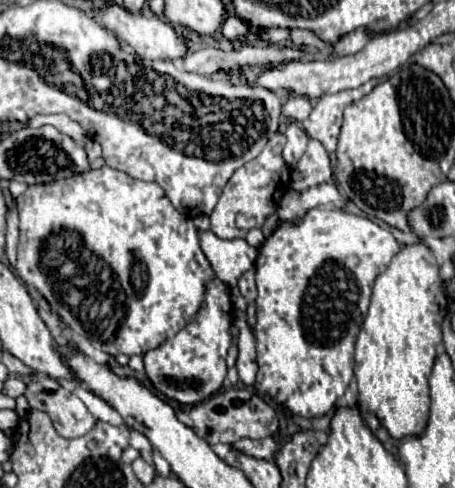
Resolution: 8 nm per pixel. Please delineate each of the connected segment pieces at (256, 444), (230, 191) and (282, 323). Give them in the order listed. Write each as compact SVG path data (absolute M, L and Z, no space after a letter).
M267 437L267 439L261 439L261 441L239 439L233 447L243 451L243 453L247 453L247 455L251 455L251 457L257 457L257 459L269 459L277 451L277 445L275 445L273 437Z
M275 133L255 159L251 159L233 173L233 177L229 179L219 197L219 203L211 213L211 231L219 239L243 237L251 227L263 227L265 219L275 213L279 199L283 197L283 193L289 189L291 183L289 165L283 161L281 155L283 145L285 145L285 135Z
M309 209L301 223L281 221L259 245L255 261L255 339L257 339L257 379L255 389L285 405L299 417L321 417L343 397L353 377L353 347L367 315L371 285L383 273L391 257L401 249L395 237L367 217L341 209Z

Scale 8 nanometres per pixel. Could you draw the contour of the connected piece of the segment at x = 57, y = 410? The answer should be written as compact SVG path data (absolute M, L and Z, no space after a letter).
M33 375L25 397L33 409L51 415L55 431L61 437L81 437L97 423L97 419L75 393L65 391L51 377Z

